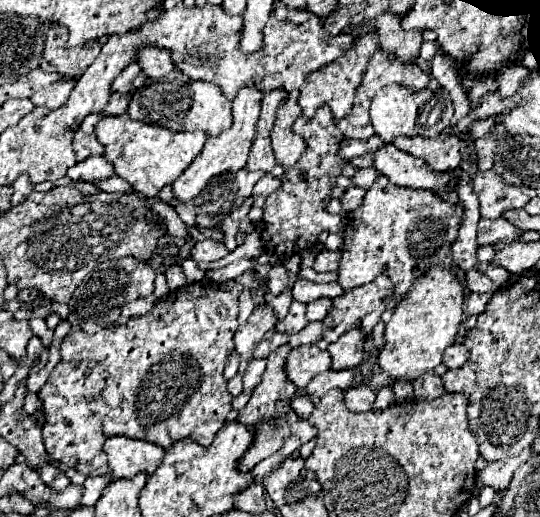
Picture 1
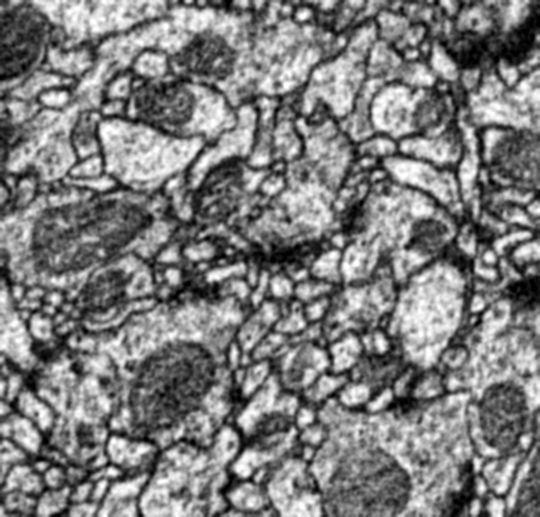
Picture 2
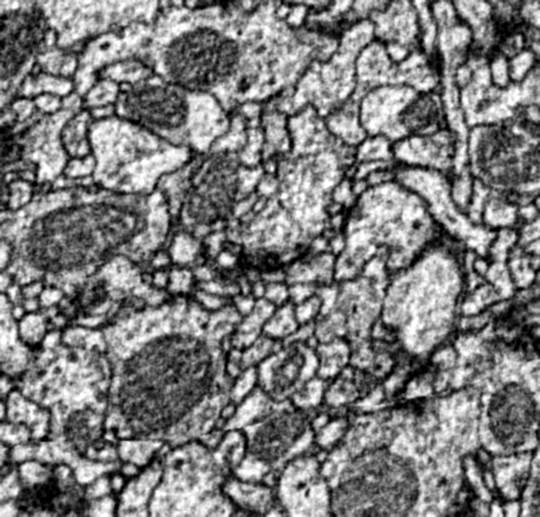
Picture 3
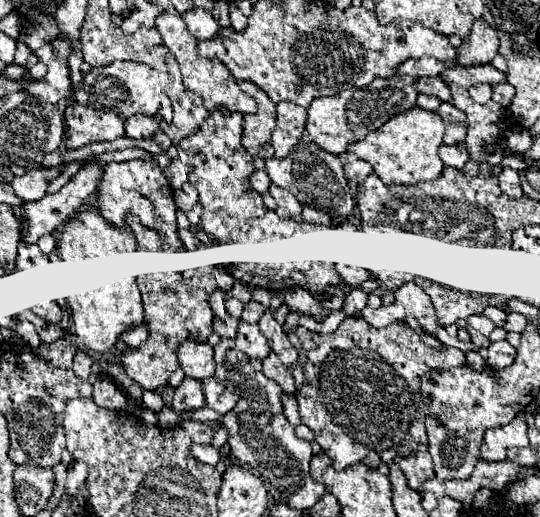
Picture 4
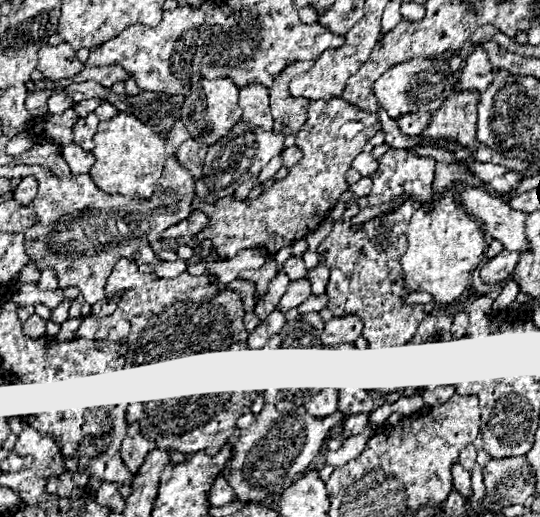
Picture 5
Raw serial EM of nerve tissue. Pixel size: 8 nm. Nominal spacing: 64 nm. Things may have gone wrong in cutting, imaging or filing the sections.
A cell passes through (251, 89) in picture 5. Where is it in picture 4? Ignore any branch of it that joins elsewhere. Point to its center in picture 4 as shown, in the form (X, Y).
(290, 119)

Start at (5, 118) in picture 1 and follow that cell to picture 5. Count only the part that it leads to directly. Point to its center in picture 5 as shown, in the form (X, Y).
(37, 103)

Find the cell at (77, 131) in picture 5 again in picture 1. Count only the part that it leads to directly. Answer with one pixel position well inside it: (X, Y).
(85, 143)

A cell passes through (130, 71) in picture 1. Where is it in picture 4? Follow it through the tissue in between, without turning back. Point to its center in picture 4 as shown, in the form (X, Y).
(431, 86)

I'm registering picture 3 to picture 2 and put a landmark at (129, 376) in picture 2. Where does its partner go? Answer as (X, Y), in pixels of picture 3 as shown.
(120, 378)

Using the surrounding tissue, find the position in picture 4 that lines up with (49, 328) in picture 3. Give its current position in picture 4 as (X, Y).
(485, 355)

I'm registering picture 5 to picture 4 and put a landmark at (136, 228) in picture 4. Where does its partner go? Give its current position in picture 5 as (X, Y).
(402, 220)

